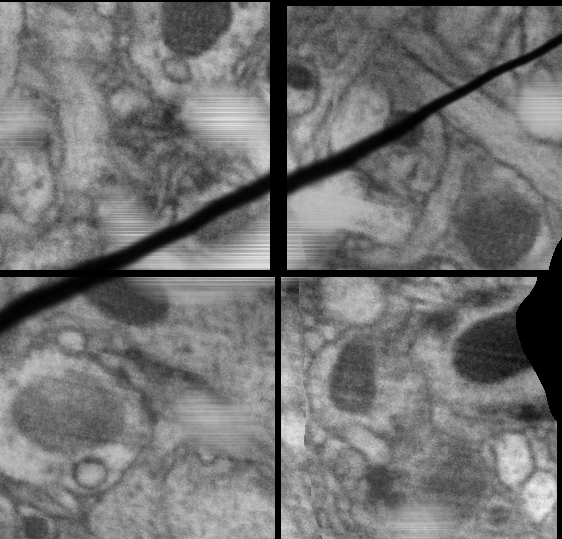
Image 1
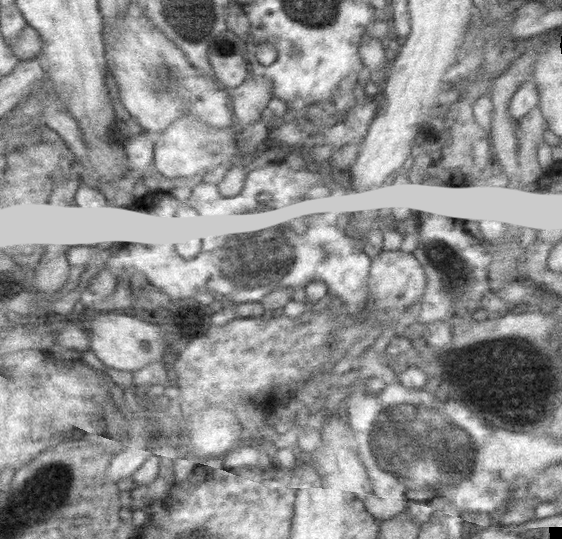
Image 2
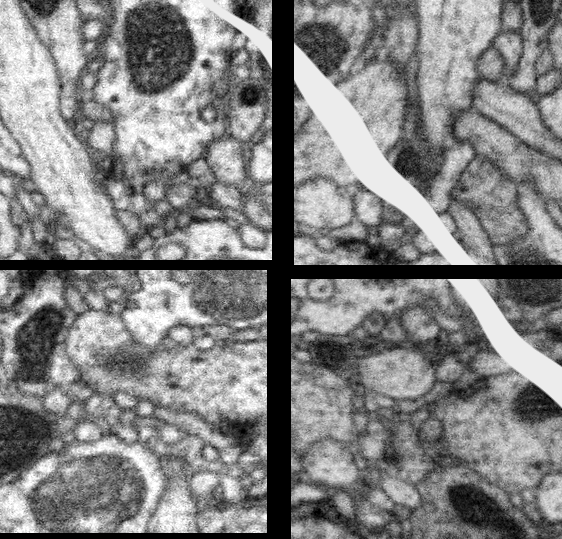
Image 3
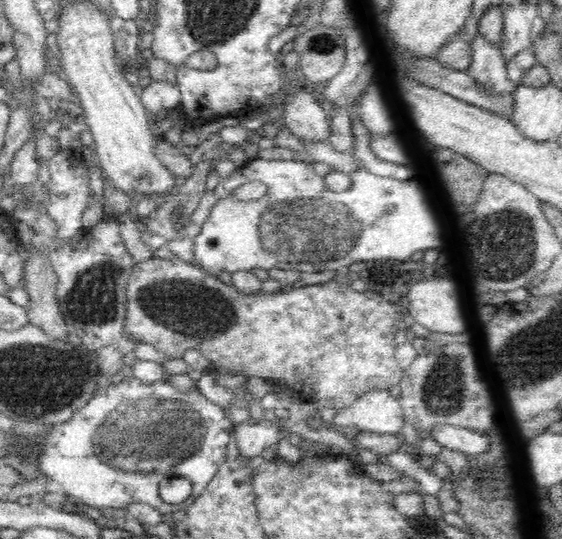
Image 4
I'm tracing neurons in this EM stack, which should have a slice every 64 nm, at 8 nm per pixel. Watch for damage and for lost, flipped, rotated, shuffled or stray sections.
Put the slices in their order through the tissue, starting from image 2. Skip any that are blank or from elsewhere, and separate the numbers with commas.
2, 3, 4, 1

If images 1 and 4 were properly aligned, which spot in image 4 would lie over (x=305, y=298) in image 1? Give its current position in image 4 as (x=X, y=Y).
(x=393, y=316)

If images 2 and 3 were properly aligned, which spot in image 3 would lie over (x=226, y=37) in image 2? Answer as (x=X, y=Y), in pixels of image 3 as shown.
(x=249, y=86)

